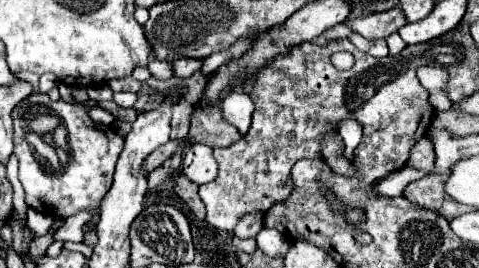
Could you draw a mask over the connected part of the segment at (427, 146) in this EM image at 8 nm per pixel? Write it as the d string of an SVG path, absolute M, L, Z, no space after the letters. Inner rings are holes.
M421 138L417 146L413 146L407 166L413 170L421 170L425 174L435 172L435 152L433 152L433 144L429 142L429 138Z

